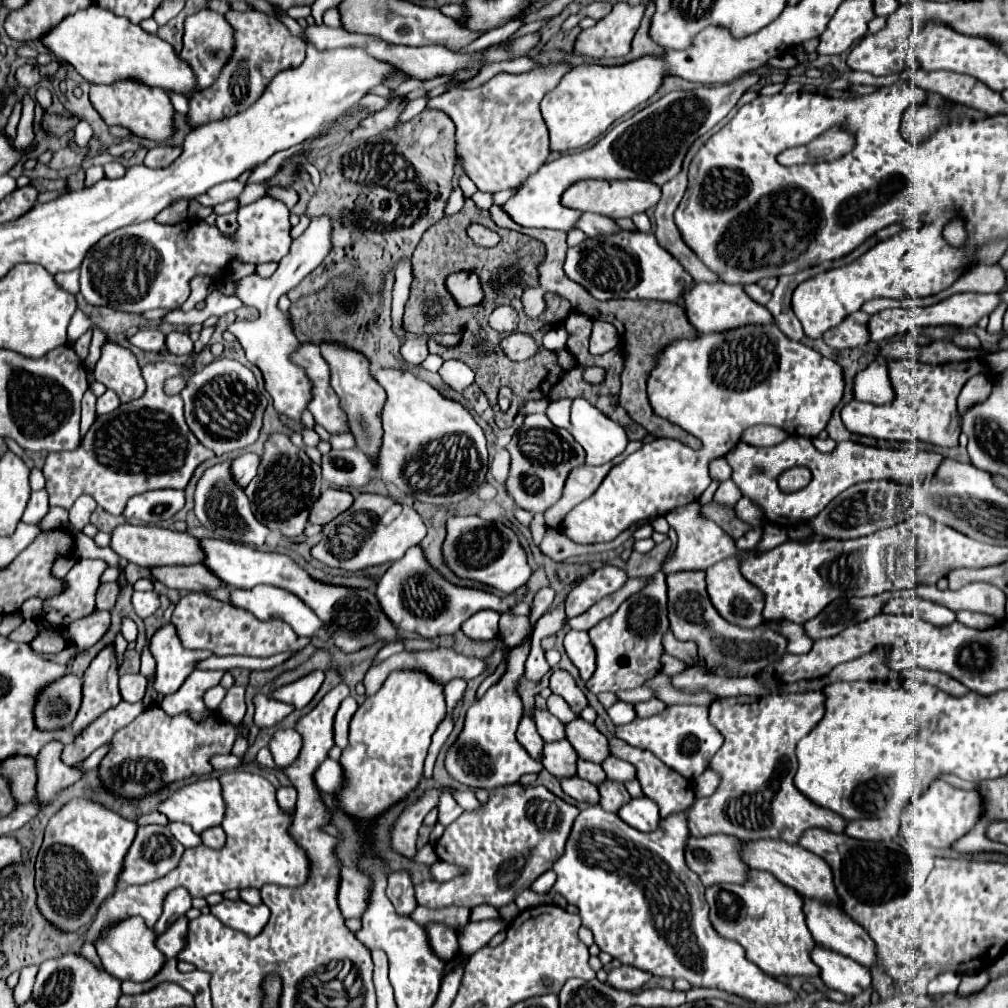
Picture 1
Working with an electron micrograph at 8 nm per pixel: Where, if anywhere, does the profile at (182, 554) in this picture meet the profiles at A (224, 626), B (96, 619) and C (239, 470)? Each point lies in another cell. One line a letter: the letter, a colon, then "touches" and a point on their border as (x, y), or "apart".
A: apart
B: apart
C: apart

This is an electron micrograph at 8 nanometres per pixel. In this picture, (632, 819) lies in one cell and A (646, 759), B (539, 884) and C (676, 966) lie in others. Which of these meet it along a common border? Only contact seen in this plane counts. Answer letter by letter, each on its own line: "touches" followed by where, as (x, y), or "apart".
A: touches (655, 803)
B: apart
C: touches (637, 828)

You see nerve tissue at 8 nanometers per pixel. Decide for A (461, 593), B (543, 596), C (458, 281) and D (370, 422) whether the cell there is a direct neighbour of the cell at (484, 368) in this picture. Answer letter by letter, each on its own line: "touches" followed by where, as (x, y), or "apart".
A: apart
B: apart
C: touches (452, 295)
D: apart

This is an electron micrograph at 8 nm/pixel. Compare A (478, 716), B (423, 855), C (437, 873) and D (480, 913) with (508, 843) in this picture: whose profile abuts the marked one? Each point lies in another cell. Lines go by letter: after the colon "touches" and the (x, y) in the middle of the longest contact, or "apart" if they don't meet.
A: touches (503, 785)
B: touches (435, 852)
C: touches (452, 864)
D: touches (485, 904)

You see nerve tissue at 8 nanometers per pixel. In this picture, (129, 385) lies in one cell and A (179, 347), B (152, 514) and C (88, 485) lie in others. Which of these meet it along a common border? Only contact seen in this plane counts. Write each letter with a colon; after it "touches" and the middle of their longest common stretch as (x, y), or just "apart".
A: apart
B: apart
C: touches (144, 389)

